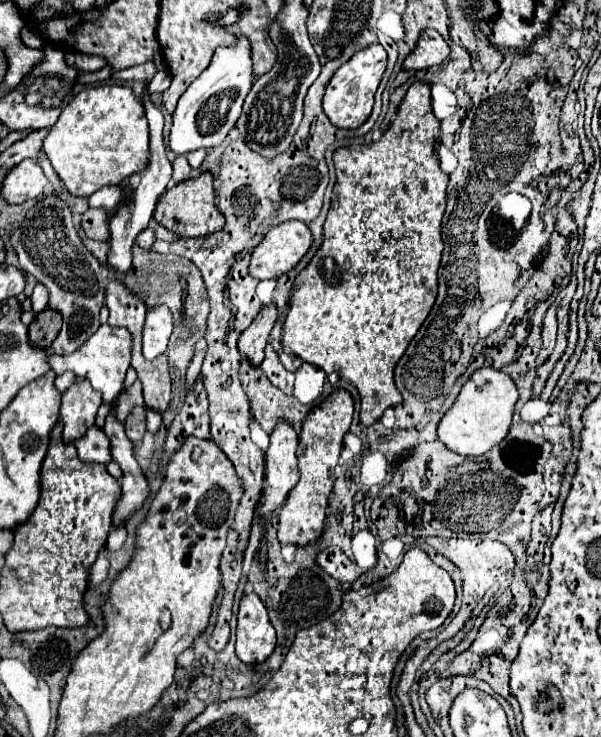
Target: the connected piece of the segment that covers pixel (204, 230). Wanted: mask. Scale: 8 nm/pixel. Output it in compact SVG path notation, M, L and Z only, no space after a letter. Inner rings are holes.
M202 171L196 179L186 179L176 183L174 187L168 187L166 193L162 193L162 197L158 199L158 205L154 209L154 219L174 231L178 237L202 237L208 233L214 233L218 229L222 229L224 225L224 217L220 211L212 211L214 207L214 187L212 187L212 173L210 171Z

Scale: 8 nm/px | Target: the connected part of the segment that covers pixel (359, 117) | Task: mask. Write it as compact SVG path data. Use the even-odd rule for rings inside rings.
M374 43L368 49L360 49L358 53L354 53L354 57L350 57L350 61L346 61L332 75L324 93L324 113L328 115L330 121L334 121L336 127L356 129L368 119L374 105L374 93L380 85L384 69L386 69L386 51L380 43Z

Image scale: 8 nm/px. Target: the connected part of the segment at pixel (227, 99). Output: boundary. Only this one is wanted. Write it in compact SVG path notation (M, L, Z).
M236 37L230 47L218 47L206 71L186 89L180 97L176 111L172 115L172 129L170 129L170 151L180 155L194 149L210 149L220 145L228 131L236 125L246 95L254 85L254 69L252 69L252 53L250 41L246 37Z

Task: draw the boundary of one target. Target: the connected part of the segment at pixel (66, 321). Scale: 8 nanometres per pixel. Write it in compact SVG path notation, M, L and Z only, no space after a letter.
M42 195L42 199L28 209L20 227L14 229L10 243L18 253L20 269L26 275L34 275L48 287L48 309L62 315L62 329L50 349L54 353L76 351L78 345L82 345L100 327L98 311L104 303L108 271L82 243L70 207L54 195Z

